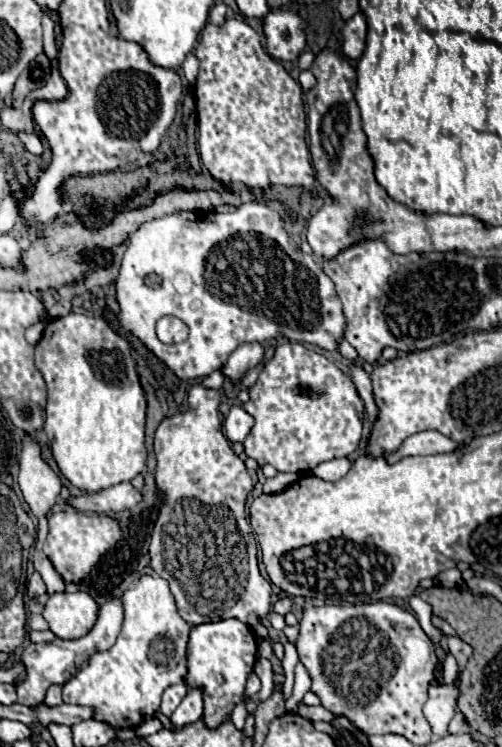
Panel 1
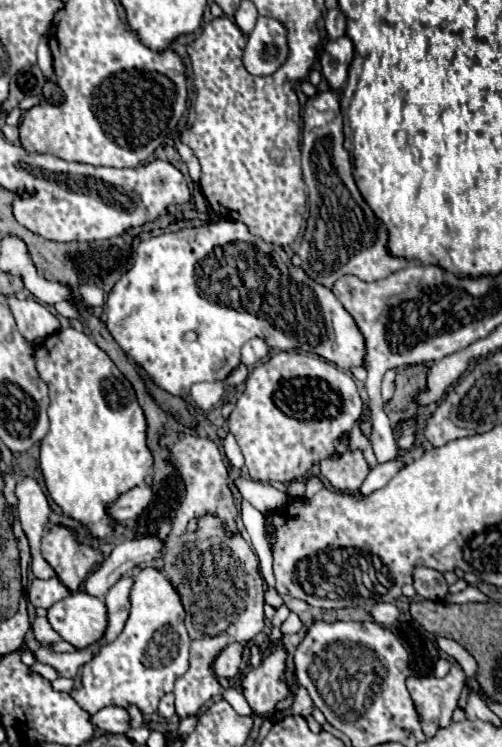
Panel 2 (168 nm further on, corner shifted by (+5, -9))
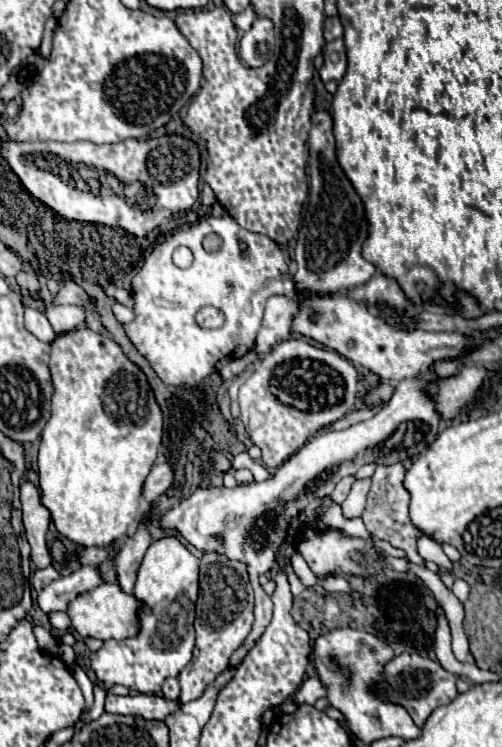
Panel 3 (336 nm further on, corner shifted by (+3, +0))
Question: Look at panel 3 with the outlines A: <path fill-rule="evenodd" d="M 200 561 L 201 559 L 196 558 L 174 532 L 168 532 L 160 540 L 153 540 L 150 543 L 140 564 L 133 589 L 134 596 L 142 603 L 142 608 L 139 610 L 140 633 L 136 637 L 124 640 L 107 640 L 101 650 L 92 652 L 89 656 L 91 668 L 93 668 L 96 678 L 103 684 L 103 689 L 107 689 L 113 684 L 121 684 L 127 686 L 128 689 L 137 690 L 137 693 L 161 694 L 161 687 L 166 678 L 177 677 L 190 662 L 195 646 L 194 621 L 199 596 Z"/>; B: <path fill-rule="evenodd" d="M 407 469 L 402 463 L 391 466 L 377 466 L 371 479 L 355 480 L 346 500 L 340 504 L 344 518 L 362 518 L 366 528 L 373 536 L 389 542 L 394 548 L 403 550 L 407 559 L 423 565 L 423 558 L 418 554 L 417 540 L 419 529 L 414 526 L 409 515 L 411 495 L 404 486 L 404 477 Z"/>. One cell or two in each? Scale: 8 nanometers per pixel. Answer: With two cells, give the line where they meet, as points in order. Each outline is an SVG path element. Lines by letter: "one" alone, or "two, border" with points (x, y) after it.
A: one
B: two, border (371, 479), (366, 498), (361, 516)

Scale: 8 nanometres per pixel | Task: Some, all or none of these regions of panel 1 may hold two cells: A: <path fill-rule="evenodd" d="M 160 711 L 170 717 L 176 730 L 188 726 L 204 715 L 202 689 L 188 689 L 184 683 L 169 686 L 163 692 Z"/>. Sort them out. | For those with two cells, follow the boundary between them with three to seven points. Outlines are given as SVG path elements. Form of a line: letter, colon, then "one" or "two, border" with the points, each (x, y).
A: two, border (188, 689), (179, 703), (170, 716)

